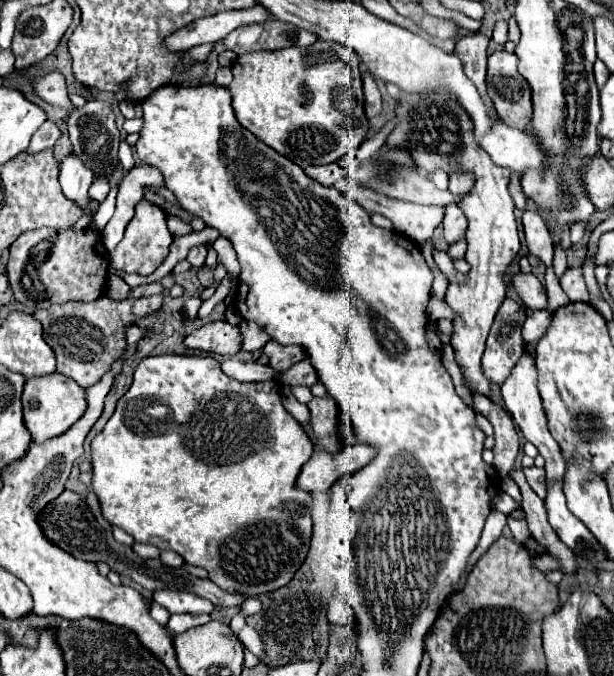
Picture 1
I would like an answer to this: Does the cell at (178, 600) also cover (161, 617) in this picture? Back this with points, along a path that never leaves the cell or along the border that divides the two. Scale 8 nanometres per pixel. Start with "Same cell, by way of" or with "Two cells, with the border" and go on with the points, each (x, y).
Two cells, with the border (153, 600), (163, 605), (163, 607), (166, 607), (169, 610), (169, 613), (172, 614)

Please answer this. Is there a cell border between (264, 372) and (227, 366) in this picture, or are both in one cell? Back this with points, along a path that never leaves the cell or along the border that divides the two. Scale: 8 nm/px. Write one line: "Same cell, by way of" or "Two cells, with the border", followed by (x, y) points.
Same cell, by way of (246, 372)

